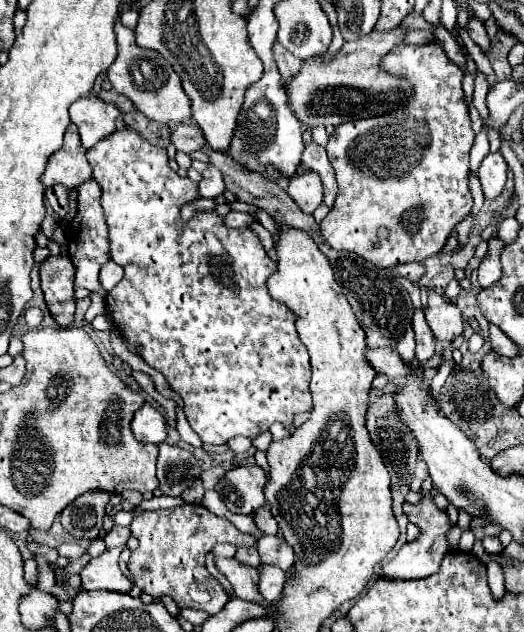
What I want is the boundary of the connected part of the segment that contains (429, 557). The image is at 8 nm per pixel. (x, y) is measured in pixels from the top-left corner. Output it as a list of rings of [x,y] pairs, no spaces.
[[[426,495],[424,501],[420,501],[416,505],[404,505],[404,513],[408,515],[410,523],[414,523],[420,529],[420,535],[414,541],[402,545],[402,549],[396,553],[396,557],[392,557],[388,563],[382,565],[380,577],[388,579],[388,581],[408,581],[408,579],[416,581],[416,579],[430,577],[440,569],[440,561],[448,553],[448,543],[446,543],[446,531],[450,529],[448,515],[436,509],[430,495]]]

